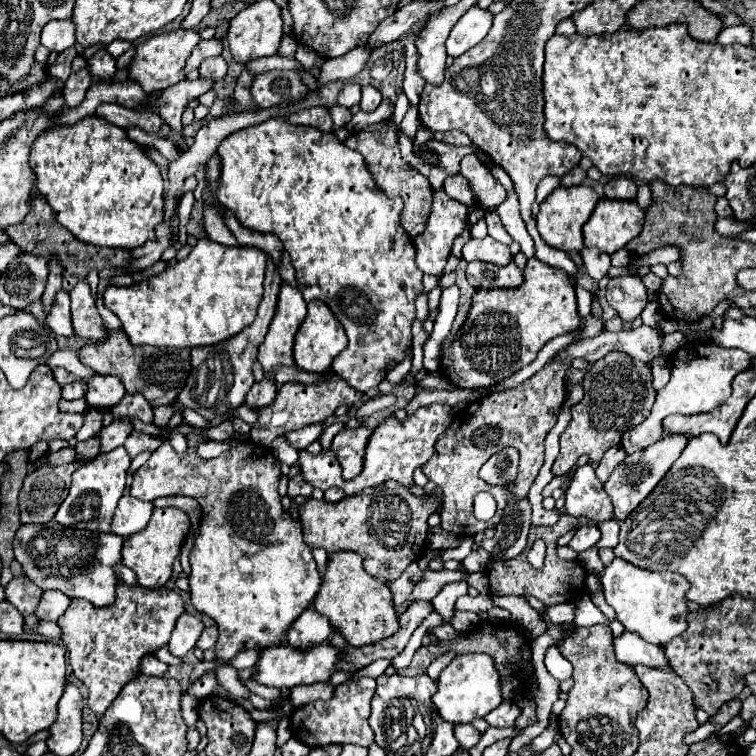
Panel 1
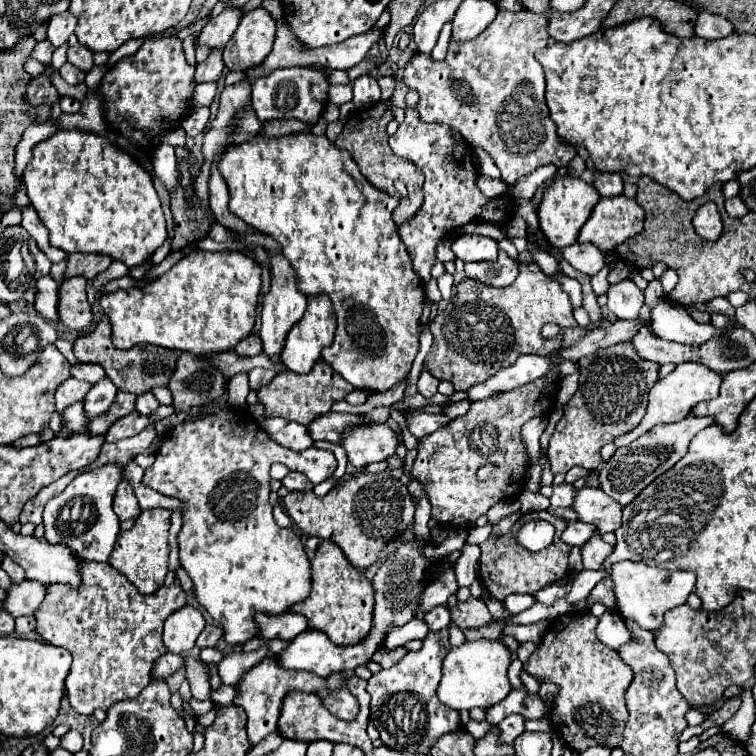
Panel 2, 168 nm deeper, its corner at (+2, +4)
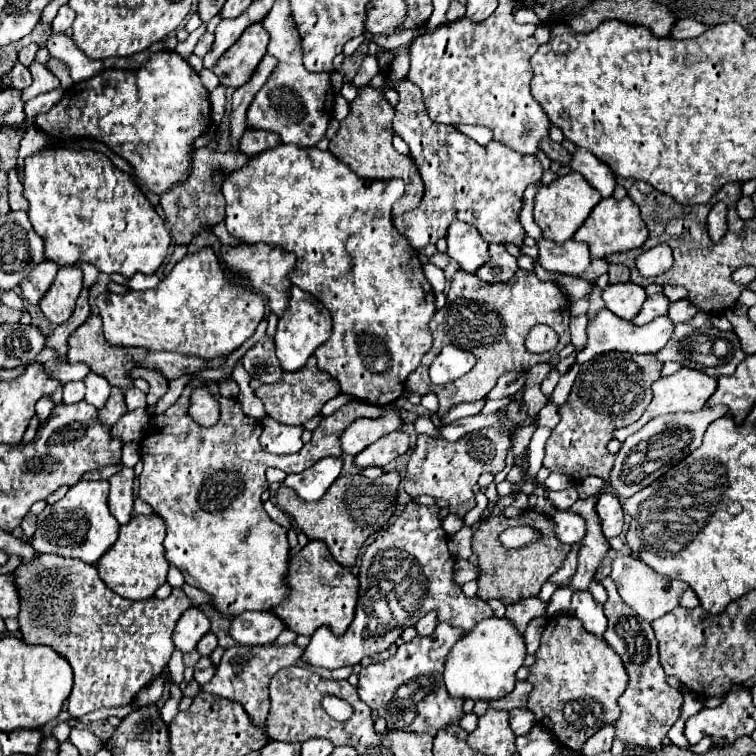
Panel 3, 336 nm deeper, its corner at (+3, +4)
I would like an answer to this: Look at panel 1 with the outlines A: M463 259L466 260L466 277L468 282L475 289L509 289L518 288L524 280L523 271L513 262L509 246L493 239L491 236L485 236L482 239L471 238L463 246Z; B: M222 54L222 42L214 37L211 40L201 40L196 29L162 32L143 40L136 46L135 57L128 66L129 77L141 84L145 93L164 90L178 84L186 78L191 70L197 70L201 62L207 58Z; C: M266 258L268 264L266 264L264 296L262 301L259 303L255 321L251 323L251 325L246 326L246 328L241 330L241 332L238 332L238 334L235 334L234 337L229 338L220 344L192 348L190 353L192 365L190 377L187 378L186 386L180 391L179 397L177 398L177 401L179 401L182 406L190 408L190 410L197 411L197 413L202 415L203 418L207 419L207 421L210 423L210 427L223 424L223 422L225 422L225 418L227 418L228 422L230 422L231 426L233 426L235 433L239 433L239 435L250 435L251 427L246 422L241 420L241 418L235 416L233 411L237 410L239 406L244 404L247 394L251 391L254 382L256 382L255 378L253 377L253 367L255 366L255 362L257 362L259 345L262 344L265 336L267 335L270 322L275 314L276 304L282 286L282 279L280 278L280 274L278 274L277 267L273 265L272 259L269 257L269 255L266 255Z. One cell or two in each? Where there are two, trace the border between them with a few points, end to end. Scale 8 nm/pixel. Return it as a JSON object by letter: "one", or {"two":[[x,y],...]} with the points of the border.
{"A":{"two":[[511,262],[509,261],[505,265],[480,260],[468,263]]},"B":{"two":[[201,40],[186,58],[183,66],[185,74]]},"C":"one"}

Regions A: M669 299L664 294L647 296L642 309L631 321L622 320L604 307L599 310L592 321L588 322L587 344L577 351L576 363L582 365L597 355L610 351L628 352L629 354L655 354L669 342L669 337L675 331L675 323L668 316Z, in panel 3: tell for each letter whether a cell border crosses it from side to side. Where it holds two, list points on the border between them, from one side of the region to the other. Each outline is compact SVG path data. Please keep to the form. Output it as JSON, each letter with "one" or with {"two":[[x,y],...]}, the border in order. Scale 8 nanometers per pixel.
{"A":{"two":[[666,314],[663,313],[642,325],[636,325],[631,320]]}}

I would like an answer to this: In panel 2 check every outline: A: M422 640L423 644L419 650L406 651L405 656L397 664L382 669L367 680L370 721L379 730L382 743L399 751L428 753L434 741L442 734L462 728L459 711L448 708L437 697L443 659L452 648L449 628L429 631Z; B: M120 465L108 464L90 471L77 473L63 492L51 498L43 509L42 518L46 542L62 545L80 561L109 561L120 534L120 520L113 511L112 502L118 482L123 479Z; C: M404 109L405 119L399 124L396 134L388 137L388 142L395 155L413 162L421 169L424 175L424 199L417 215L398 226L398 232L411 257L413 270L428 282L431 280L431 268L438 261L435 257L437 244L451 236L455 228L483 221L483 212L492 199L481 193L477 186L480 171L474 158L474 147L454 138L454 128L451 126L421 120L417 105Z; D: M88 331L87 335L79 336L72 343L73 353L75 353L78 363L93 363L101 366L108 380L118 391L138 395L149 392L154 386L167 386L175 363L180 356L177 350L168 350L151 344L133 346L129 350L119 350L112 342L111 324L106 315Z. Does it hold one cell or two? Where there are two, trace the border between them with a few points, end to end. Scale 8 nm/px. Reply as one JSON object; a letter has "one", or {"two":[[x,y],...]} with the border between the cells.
{"A":"one","B":"one","C":"one","D":"one"}

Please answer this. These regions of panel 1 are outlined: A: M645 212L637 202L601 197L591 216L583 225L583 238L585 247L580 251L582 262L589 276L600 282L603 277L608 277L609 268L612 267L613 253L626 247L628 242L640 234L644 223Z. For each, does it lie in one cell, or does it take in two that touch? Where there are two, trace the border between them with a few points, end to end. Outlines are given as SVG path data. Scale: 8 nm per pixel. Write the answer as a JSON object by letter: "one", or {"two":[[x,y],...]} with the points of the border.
{"A":{"two":[[585,247],[597,248],[610,256]]}}

